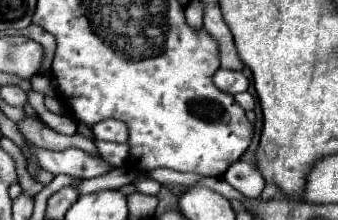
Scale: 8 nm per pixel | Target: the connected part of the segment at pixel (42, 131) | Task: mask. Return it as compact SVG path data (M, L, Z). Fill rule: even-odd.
M25 118L21 124L19 124L19 130L23 132L23 136L41 146L41 148L49 148L49 150L67 150L67 148L79 148L91 156L97 156L99 158L99 152L95 150L95 144L93 140L87 140L79 134L73 134L73 136L65 136L65 134L59 134L51 128L47 128L43 122L35 120L35 118Z

